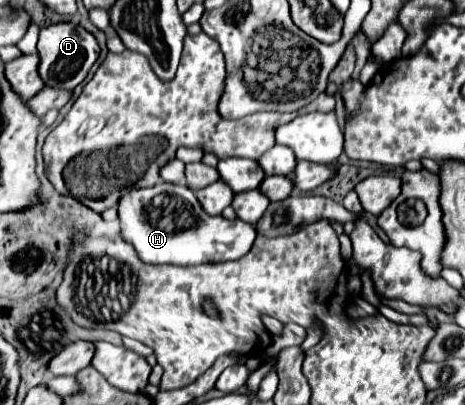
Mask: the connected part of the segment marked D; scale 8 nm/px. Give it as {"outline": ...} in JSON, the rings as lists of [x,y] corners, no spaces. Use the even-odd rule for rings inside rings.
{"outline":[[[60,22],[60,24],[46,26],[40,30],[40,40],[38,40],[38,54],[40,54],[38,74],[44,86],[72,92],[90,72],[92,64],[98,58],[98,52],[100,48],[96,44],[96,38],[90,32],[86,32],[80,24]]]}

